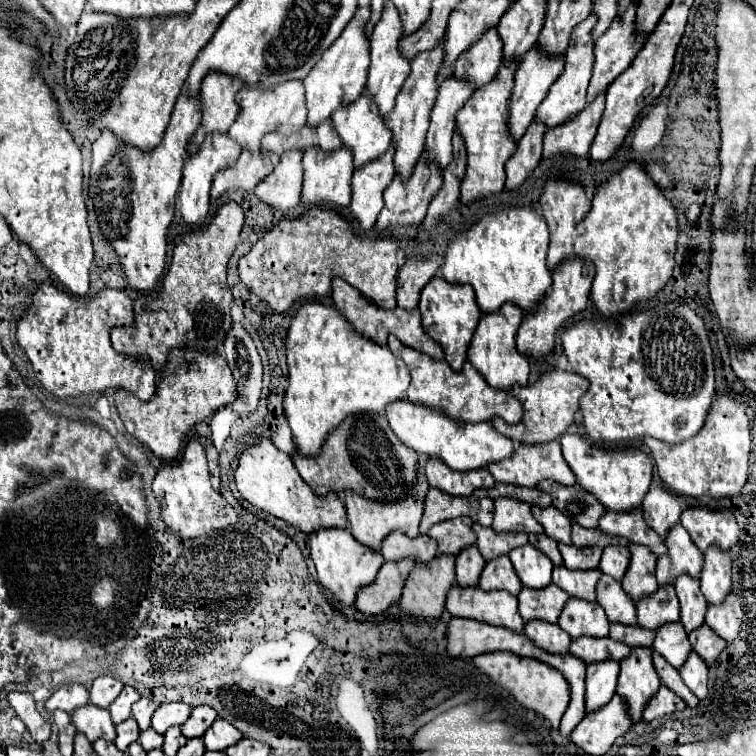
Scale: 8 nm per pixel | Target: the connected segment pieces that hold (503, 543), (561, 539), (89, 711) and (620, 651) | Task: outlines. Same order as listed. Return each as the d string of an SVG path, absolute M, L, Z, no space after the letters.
M477 523L473 525L473 531L477 535L477 549L485 561L509 555L513 549L527 543L525 533L495 533L491 527L481 527Z
M553 505L547 509L533 507L531 511L533 517L543 525L545 535L555 539L557 543L565 543L565 545L571 543L571 521L563 513L559 513Z
M89 703L71 713L71 723L75 725L77 733L83 733L91 743L97 739L115 741L115 725L107 709Z
M579 637L571 641L569 653L577 659L581 659L585 665L601 663L601 661L621 661L629 657L631 649L619 641L613 641L611 637L605 639L593 639L593 637Z

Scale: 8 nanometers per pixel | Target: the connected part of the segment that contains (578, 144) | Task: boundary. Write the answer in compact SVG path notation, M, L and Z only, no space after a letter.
M601 93L591 105L587 105L573 121L549 129L543 139L543 161L553 155L575 155L585 157L597 133L605 105L605 93Z

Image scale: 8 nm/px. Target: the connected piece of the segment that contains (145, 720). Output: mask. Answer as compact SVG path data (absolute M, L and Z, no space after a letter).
M141 697L135 705L133 705L133 719L139 723L139 729L149 729L151 727L151 715L157 709L157 703L153 703L151 699Z

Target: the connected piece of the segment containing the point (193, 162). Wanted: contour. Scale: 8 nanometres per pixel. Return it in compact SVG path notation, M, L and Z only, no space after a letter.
M211 133L209 137L205 137L201 149L193 157L187 159L185 169L183 169L183 181L181 181L181 187L179 187L179 201L177 201L181 219L187 225L203 225L207 221L209 189L211 189L213 177L215 177L215 173L233 167L239 153L241 153L239 145L235 141L231 141L231 137L227 133Z

